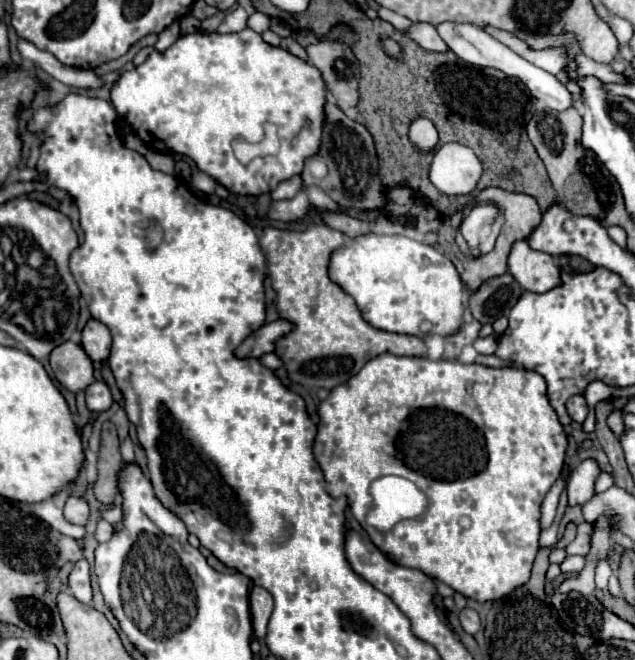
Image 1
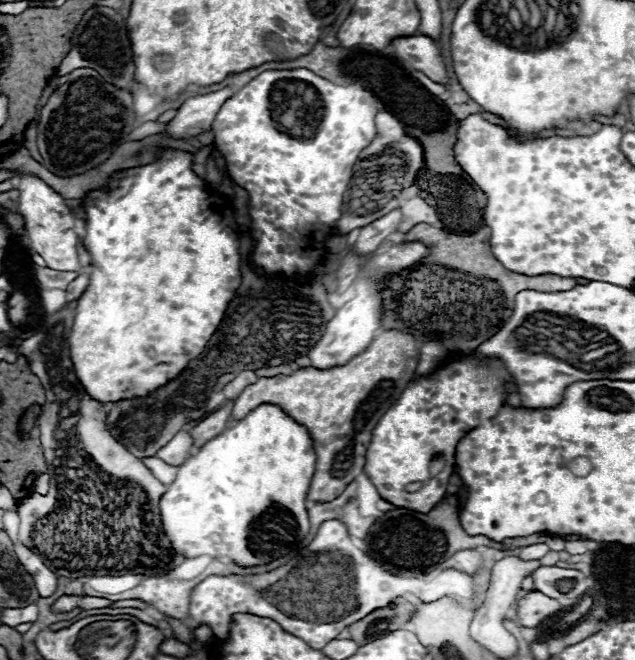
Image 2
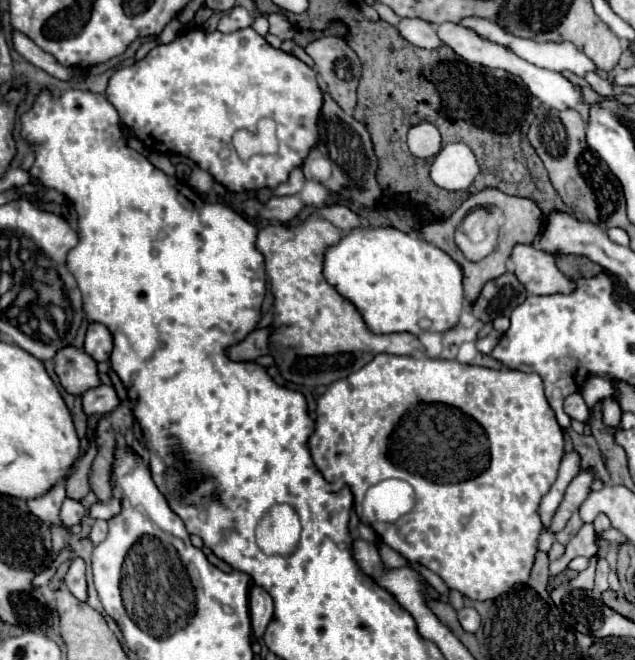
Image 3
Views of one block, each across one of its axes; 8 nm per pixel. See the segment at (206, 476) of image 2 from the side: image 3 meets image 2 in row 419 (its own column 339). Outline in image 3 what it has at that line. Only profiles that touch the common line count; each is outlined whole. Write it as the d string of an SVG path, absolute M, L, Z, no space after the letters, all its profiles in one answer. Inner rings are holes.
M360 228L346 234L336 246L328 248L324 256L324 276L326 280L348 300L354 302L366 326L376 334L390 332L410 332L420 334L418 322L422 318L432 320L432 332L444 334L454 328L460 320L462 304L464 304L464 288L462 288L462 270L460 266L440 248L410 238L406 232L396 228Z

